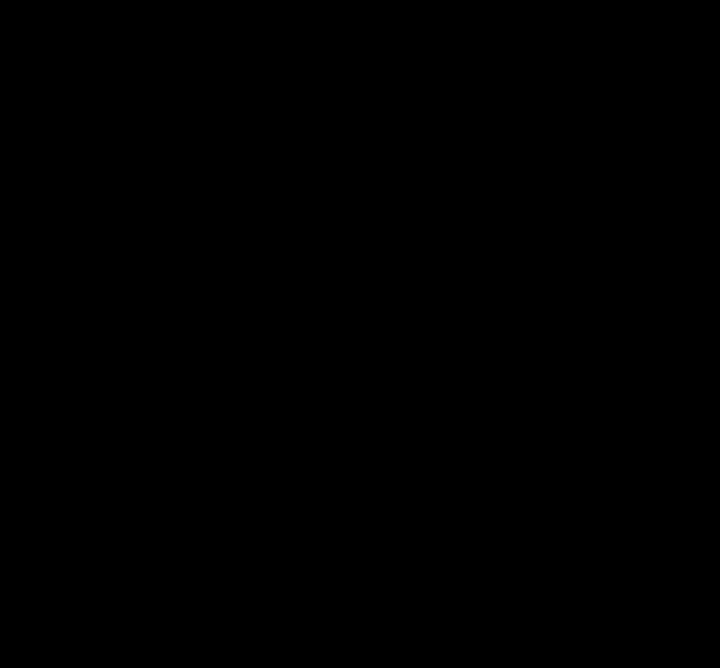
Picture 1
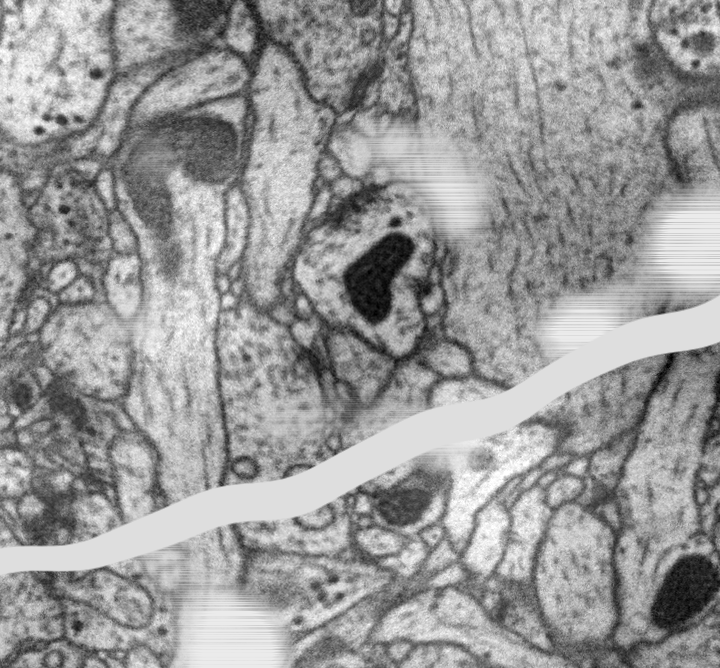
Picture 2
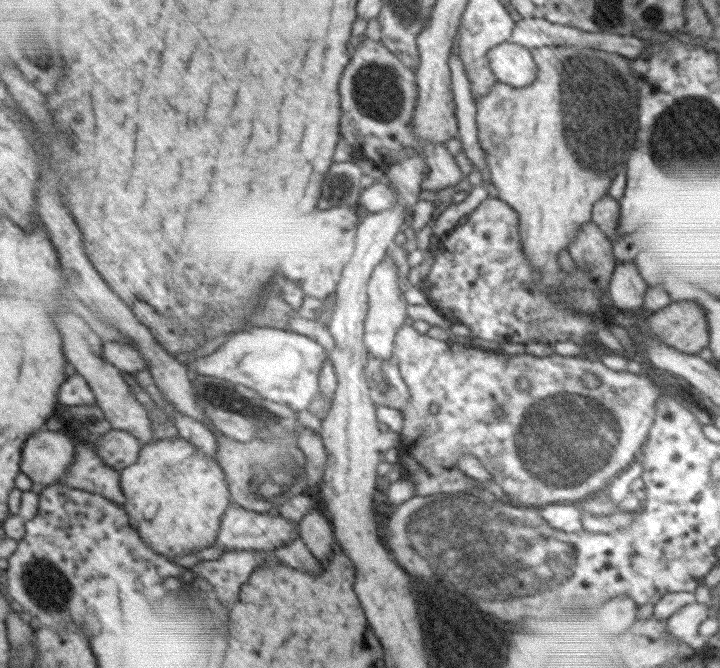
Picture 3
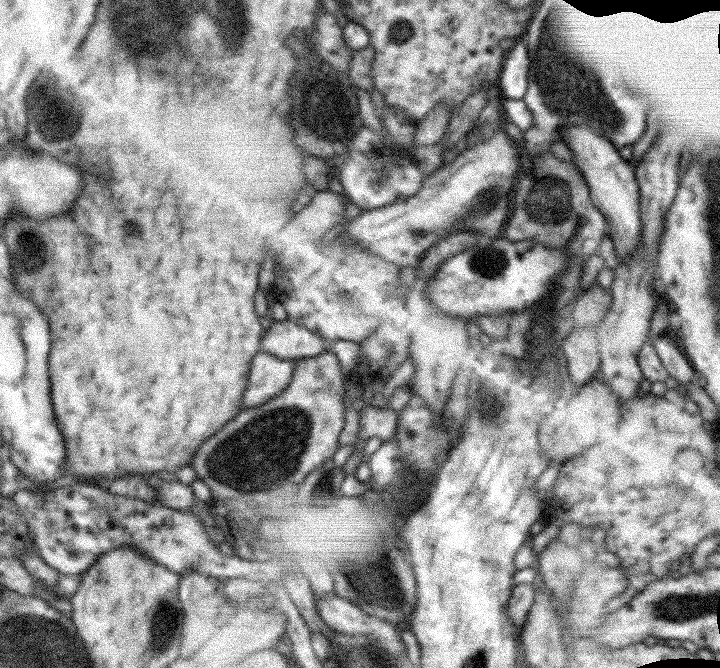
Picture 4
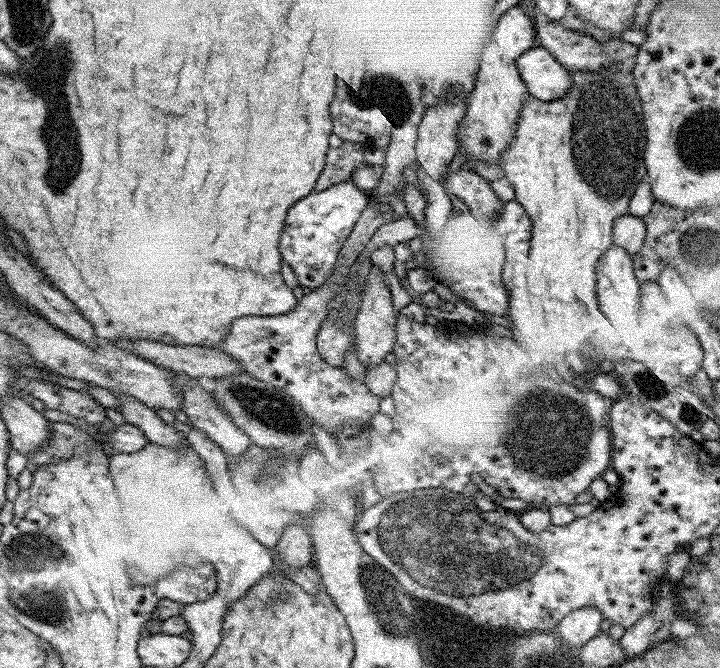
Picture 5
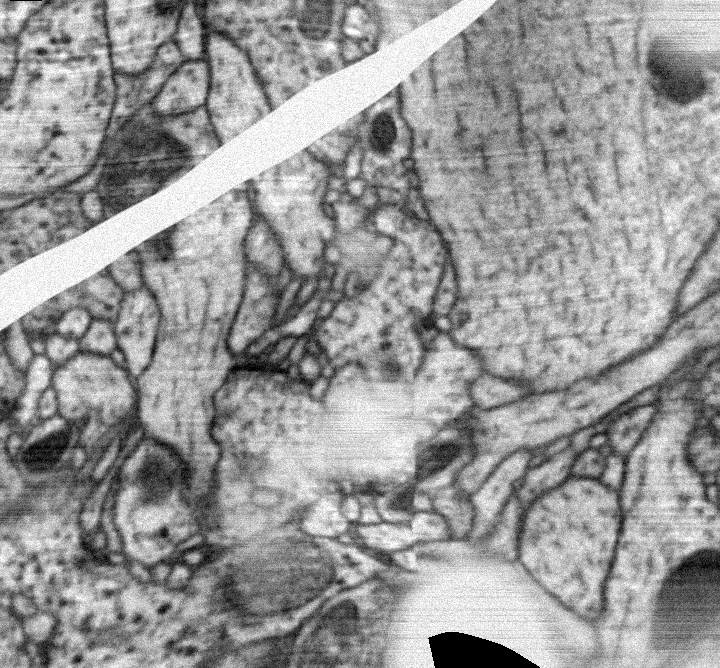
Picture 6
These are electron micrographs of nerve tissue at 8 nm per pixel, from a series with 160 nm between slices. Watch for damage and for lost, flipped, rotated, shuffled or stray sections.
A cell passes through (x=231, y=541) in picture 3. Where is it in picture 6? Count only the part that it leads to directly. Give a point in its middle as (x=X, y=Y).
(x=427, y=526)

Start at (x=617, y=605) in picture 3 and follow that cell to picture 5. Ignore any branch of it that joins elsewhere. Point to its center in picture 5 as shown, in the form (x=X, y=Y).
(x=579, y=627)

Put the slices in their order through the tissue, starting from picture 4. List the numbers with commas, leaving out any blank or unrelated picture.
4, 2, 6, 5, 3

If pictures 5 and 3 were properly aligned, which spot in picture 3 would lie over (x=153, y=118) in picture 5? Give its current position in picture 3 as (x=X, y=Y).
(x=155, y=133)

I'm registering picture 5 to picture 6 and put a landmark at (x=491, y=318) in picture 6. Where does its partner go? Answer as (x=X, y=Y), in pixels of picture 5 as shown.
(x=241, y=293)

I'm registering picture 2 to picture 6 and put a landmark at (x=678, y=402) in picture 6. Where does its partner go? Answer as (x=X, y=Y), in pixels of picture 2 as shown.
(x=670, y=421)

